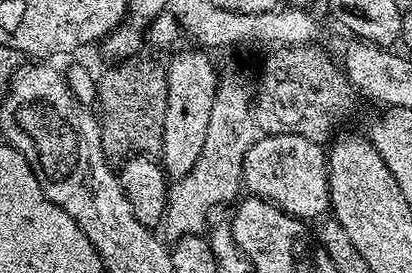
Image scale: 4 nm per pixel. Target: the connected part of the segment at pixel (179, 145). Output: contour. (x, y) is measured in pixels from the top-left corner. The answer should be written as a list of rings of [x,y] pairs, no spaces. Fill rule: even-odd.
[[[188,46],[185,52],[175,52],[171,53],[172,61],[167,61],[166,64],[166,122],[162,147],[158,153],[159,163],[173,181],[190,174],[190,170],[194,170],[194,162],[198,162],[198,154],[202,154],[202,145],[206,143],[206,130],[210,126],[210,106],[214,106],[218,83],[218,72],[212,69],[212,60],[208,57],[211,55],[207,51]]]

